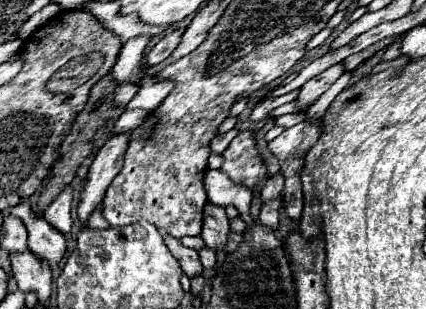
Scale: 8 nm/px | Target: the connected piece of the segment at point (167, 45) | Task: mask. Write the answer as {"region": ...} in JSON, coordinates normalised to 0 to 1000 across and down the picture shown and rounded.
{"region":[[[415,84],[415,91],[406,91],[406,97],[397,97],[397,104],[350,162],[350,175],[340,181],[340,207],[345,207],[345,214],[369,214],[369,207],[378,207],[387,188],[397,188],[397,175],[401,175],[401,168],[415,155],[415,142],[425,136],[430,104],[434,104],[430,84]]]}

